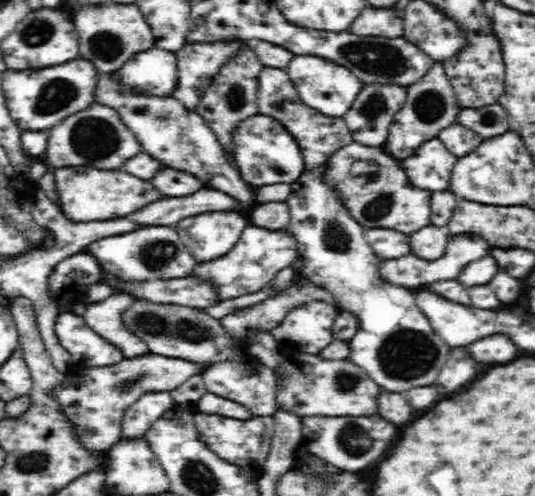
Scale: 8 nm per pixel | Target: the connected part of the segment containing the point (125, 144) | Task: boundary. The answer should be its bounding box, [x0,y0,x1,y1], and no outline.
[48,103,142,170]

